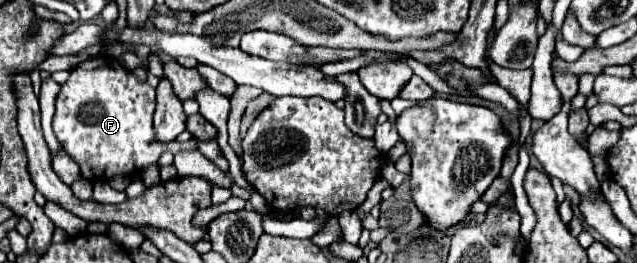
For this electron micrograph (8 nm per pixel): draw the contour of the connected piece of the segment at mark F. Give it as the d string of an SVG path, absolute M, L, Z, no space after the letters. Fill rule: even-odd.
M100 55L73 68L69 80L61 86L61 92L55 104L53 132L57 140L63 144L63 150L81 168L81 176L89 182L107 182L117 174L127 174L127 176L137 174L145 170L147 166L155 164L163 152L177 154L177 152L187 152L187 150L199 150L195 138L191 138L189 142L155 140L153 110L155 110L155 88L151 88L147 82L139 82L119 60Z

